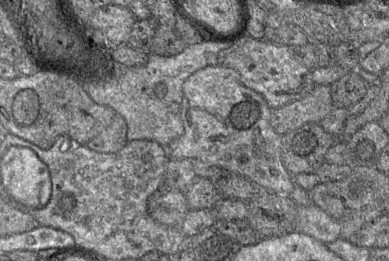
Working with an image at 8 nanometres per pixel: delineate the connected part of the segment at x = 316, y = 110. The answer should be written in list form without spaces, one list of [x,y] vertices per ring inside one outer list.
[[[316,85],[305,97],[283,107],[272,109],[270,124],[274,131],[285,135],[308,123],[320,123],[333,109],[330,85]]]

